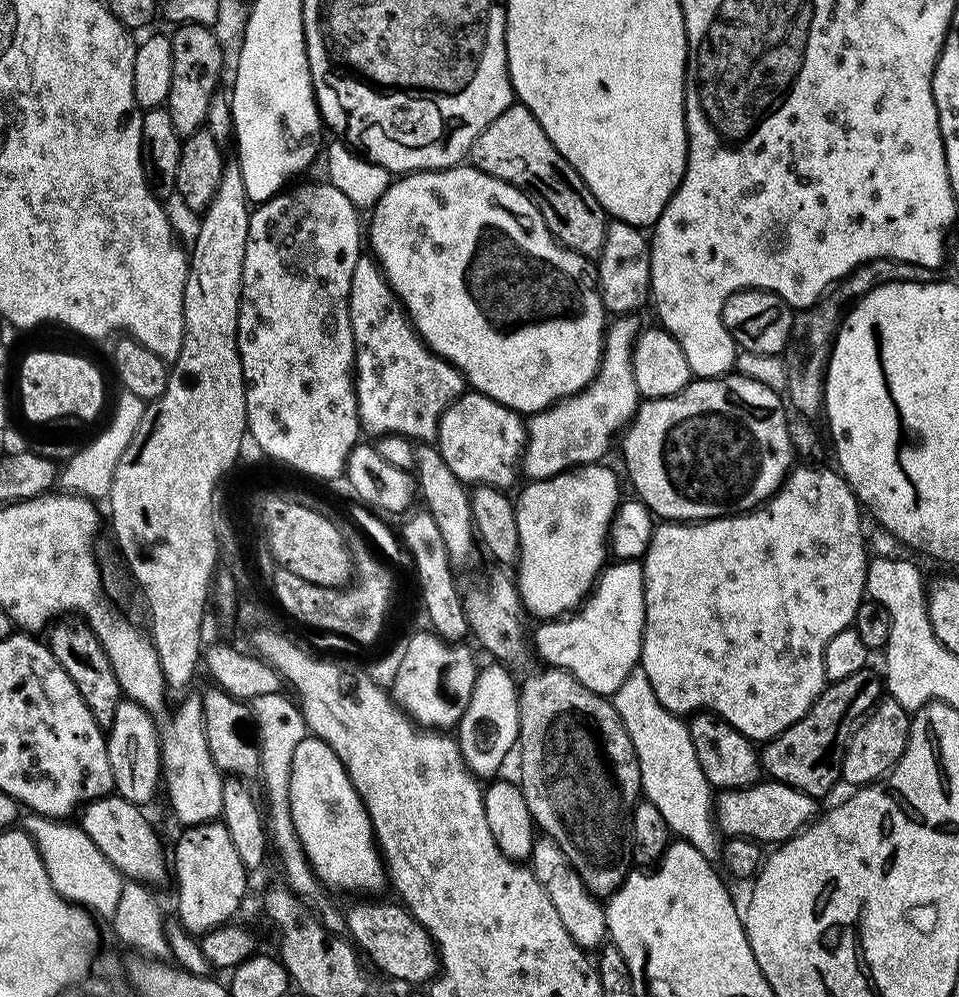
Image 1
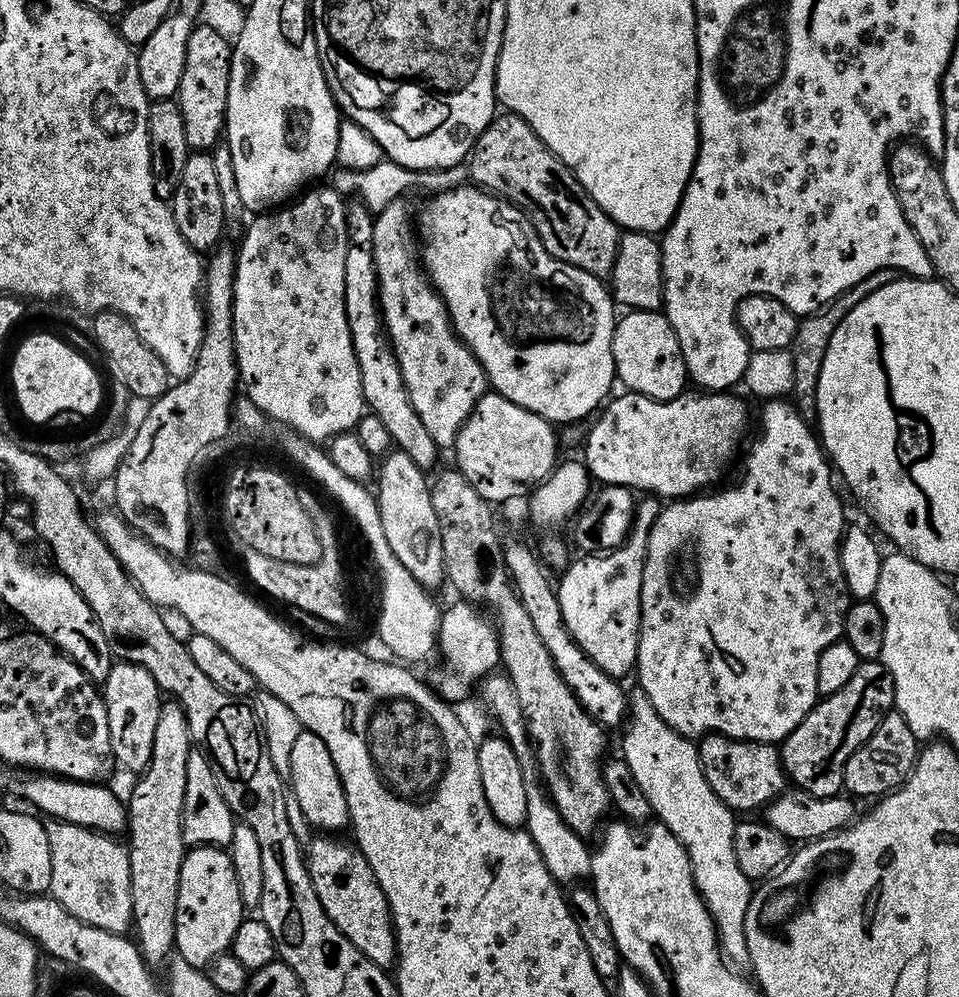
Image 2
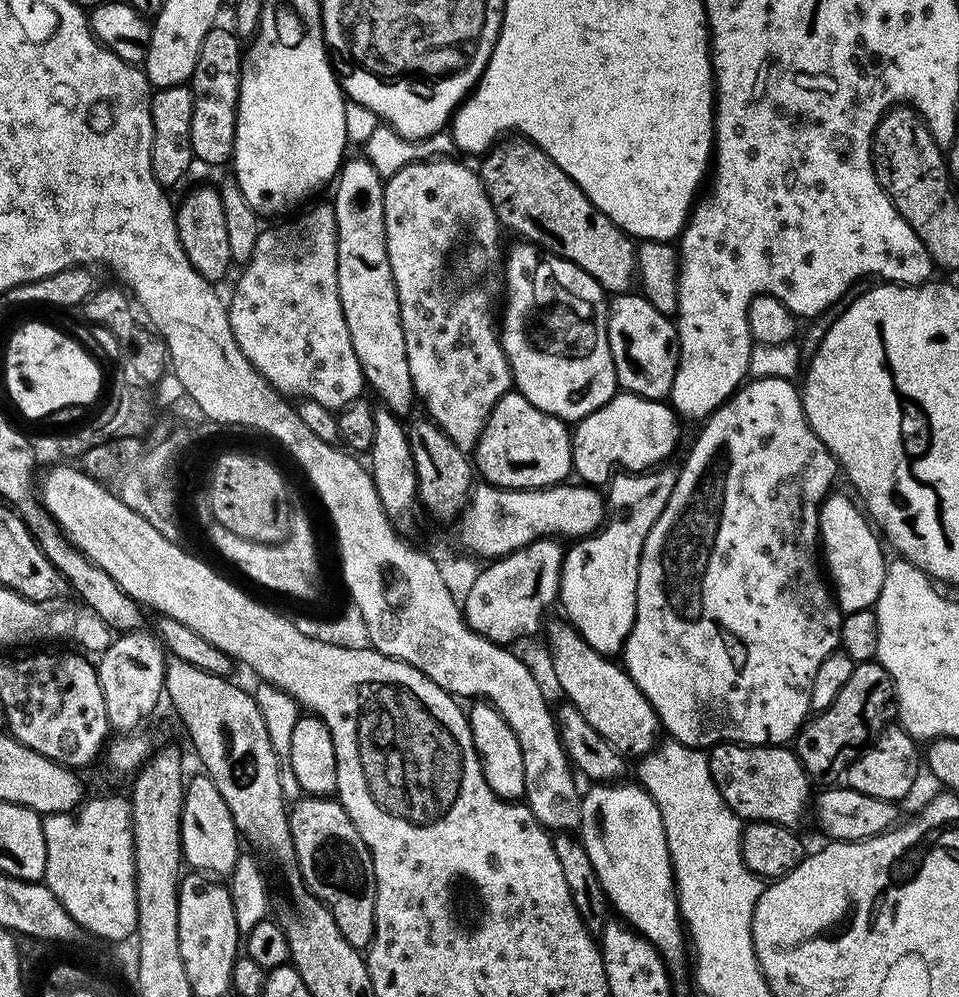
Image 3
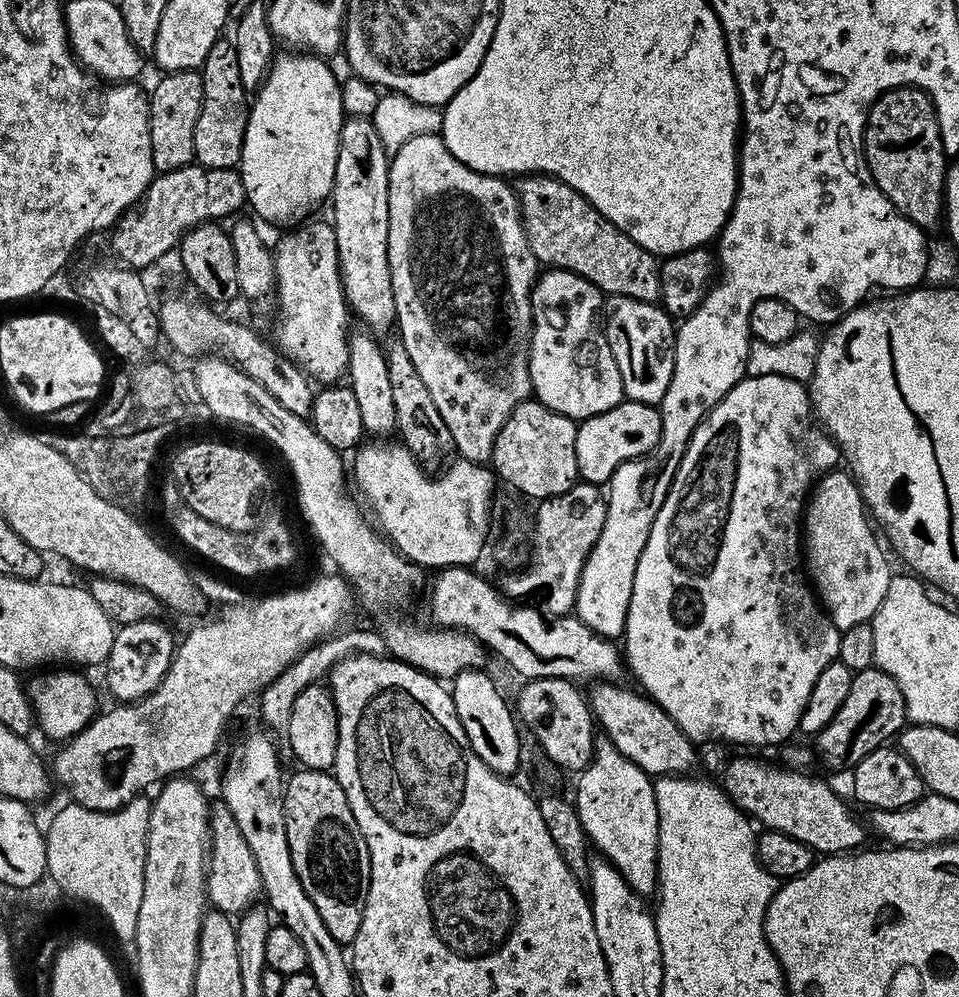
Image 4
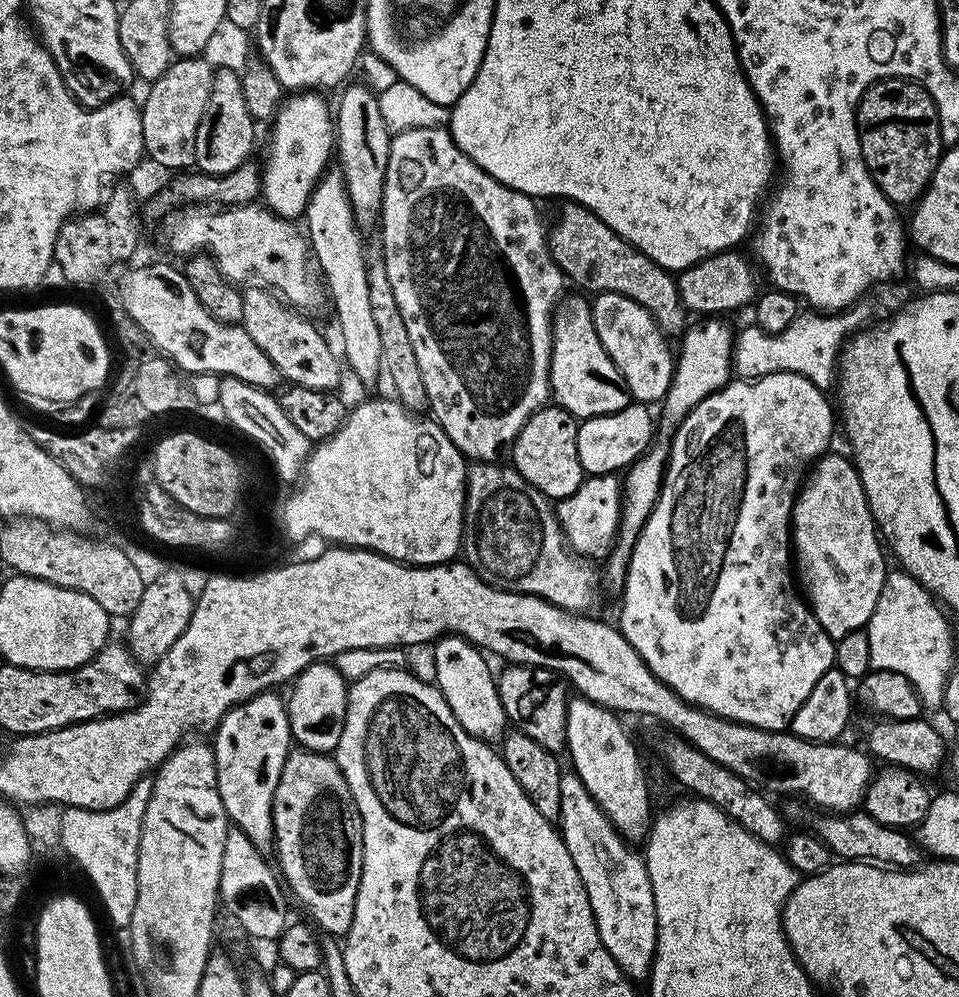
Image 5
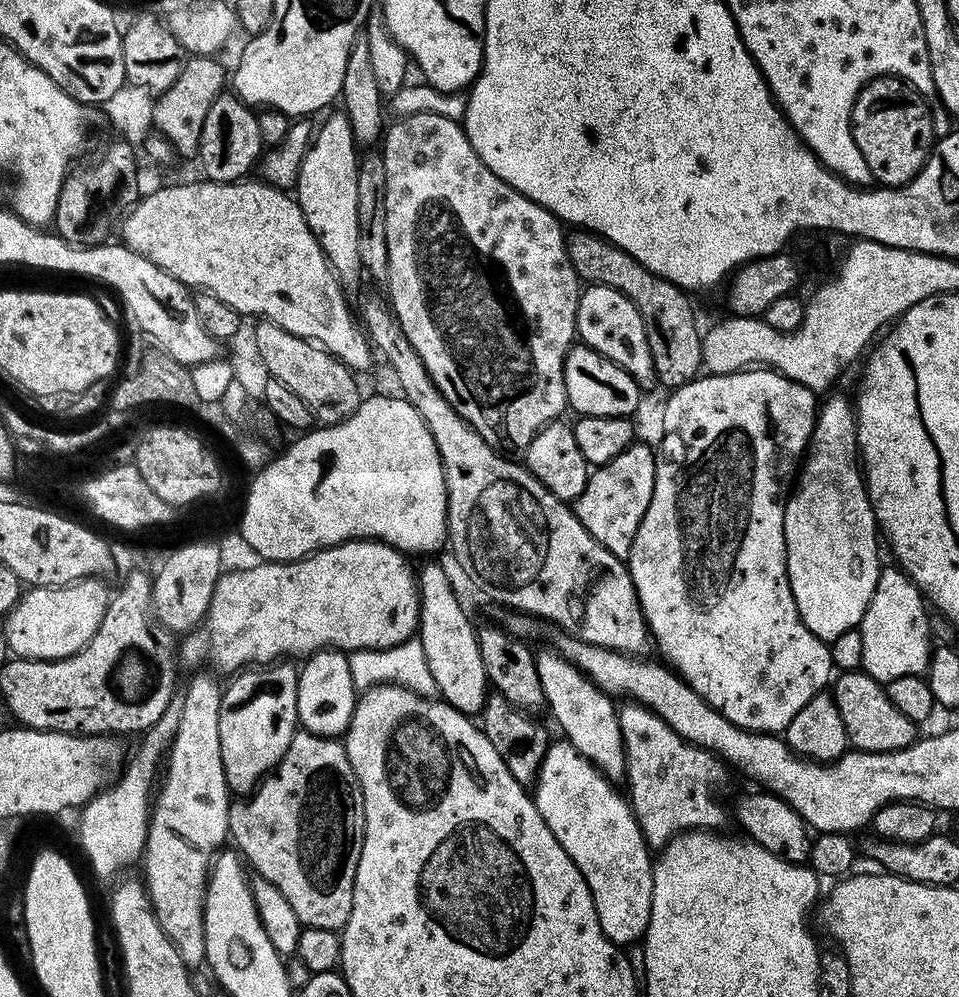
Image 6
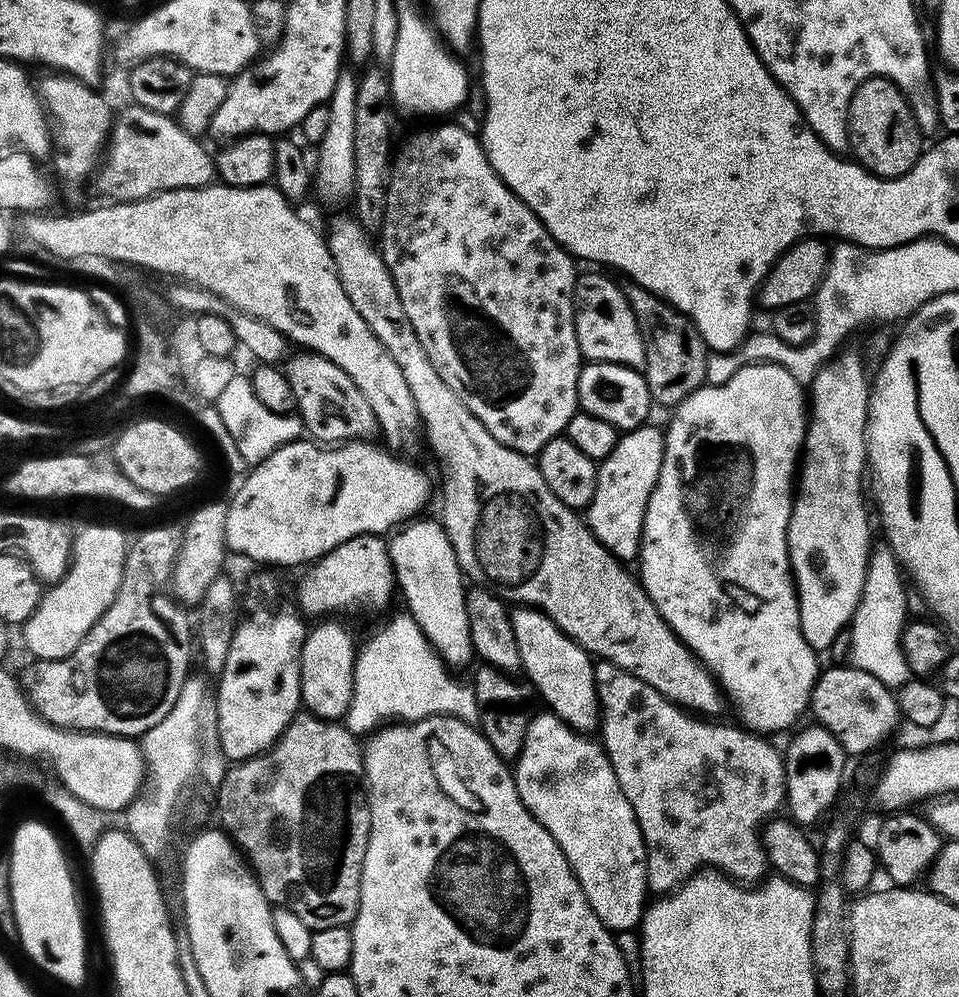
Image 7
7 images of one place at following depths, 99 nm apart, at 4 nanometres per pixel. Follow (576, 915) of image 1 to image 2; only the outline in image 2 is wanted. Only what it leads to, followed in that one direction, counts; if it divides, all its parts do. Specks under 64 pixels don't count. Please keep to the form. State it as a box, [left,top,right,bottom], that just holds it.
[478,674,592,886]

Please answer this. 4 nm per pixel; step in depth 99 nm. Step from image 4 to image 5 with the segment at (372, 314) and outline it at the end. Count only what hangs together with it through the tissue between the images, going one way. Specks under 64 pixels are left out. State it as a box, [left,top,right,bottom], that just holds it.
[334,84,392,230]

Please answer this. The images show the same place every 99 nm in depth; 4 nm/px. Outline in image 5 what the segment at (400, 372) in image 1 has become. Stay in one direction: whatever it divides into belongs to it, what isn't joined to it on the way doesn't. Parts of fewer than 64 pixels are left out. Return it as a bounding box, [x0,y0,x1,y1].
[378,126,566,464]

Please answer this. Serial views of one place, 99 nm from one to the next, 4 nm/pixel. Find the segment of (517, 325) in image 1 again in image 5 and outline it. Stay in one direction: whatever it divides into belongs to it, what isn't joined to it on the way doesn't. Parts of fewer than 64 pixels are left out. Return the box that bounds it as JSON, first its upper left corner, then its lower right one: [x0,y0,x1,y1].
[550,294,630,418]

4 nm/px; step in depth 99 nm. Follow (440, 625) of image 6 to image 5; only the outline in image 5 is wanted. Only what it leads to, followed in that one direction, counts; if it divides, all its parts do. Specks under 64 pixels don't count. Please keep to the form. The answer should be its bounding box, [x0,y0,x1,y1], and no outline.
[432,634,509,745]

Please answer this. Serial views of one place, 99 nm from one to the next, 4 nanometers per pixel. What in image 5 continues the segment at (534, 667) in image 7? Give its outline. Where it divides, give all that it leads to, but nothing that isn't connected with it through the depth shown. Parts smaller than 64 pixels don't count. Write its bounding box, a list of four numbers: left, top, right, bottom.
[566,694,654,842]

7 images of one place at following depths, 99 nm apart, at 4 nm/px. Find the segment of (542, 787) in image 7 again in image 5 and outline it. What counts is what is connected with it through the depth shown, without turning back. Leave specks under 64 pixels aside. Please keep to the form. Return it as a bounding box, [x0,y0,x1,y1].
[558,774,656,981]

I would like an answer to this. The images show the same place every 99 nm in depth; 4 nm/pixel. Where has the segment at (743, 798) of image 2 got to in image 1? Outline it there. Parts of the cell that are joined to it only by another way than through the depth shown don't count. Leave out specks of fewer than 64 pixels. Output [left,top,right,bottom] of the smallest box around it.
[687,710,761,789]

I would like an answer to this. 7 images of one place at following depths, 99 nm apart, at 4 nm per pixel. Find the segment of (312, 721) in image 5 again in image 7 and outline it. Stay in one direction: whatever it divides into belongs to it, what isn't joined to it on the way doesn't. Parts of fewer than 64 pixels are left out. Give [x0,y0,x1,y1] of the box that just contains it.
[300,618,358,721]

